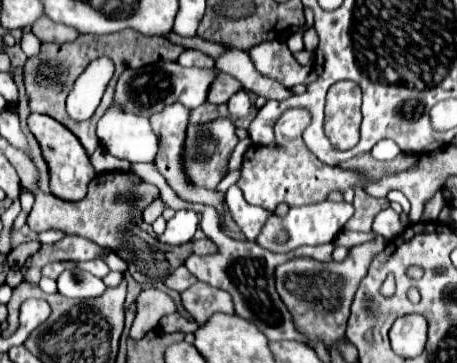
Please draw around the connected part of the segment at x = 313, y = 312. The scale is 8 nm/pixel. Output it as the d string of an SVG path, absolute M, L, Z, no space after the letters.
M376 236L376 240L354 246L344 262L318 262L312 258L292 258L284 264L280 264L274 272L276 278L276 290L282 298L282 302L290 308L290 314L294 316L294 322L298 324L298 330L306 332L310 336L310 346L318 338L324 340L326 346L332 342L338 342L344 336L346 320L350 316L350 304L354 300L354 294L362 282L362 278L368 272L368 266L372 258L386 248L386 238Z

